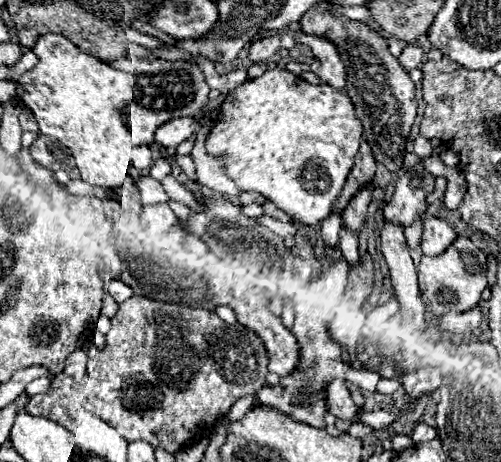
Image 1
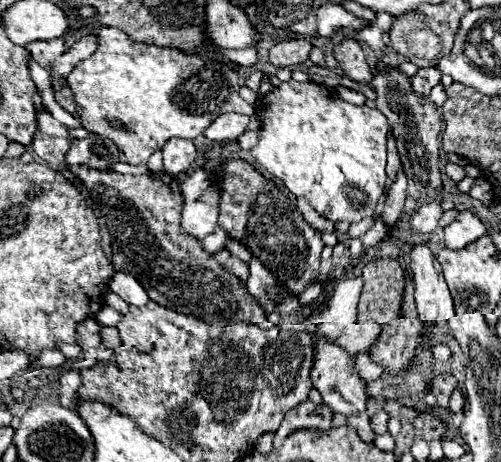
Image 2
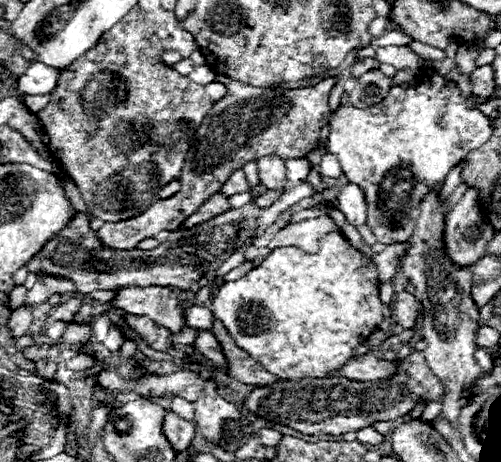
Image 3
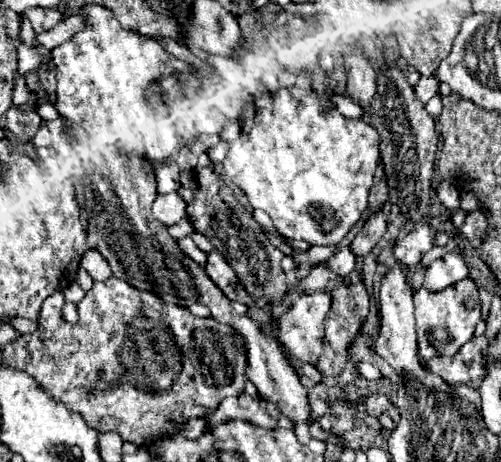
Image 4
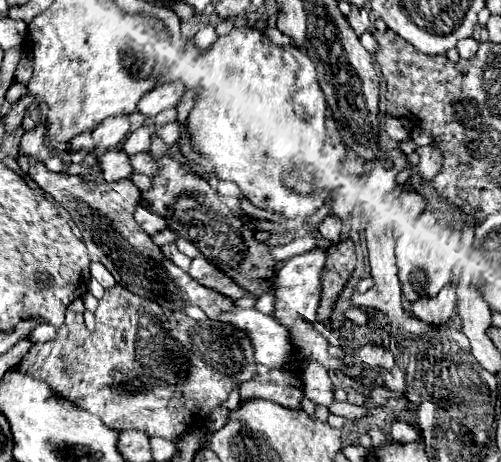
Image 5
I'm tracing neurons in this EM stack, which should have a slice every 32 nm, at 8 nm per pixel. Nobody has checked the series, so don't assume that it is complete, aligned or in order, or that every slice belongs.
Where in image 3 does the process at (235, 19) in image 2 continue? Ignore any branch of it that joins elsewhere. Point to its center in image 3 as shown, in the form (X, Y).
(466, 236)

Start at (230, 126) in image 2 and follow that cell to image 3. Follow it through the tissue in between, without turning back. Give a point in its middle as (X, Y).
(351, 204)

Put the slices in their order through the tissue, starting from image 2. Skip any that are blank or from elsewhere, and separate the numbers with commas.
2, 4, 5, 1, 3

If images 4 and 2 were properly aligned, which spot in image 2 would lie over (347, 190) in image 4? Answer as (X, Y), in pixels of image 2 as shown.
(369, 167)

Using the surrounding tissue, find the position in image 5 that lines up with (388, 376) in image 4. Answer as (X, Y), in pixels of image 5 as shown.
(379, 324)

